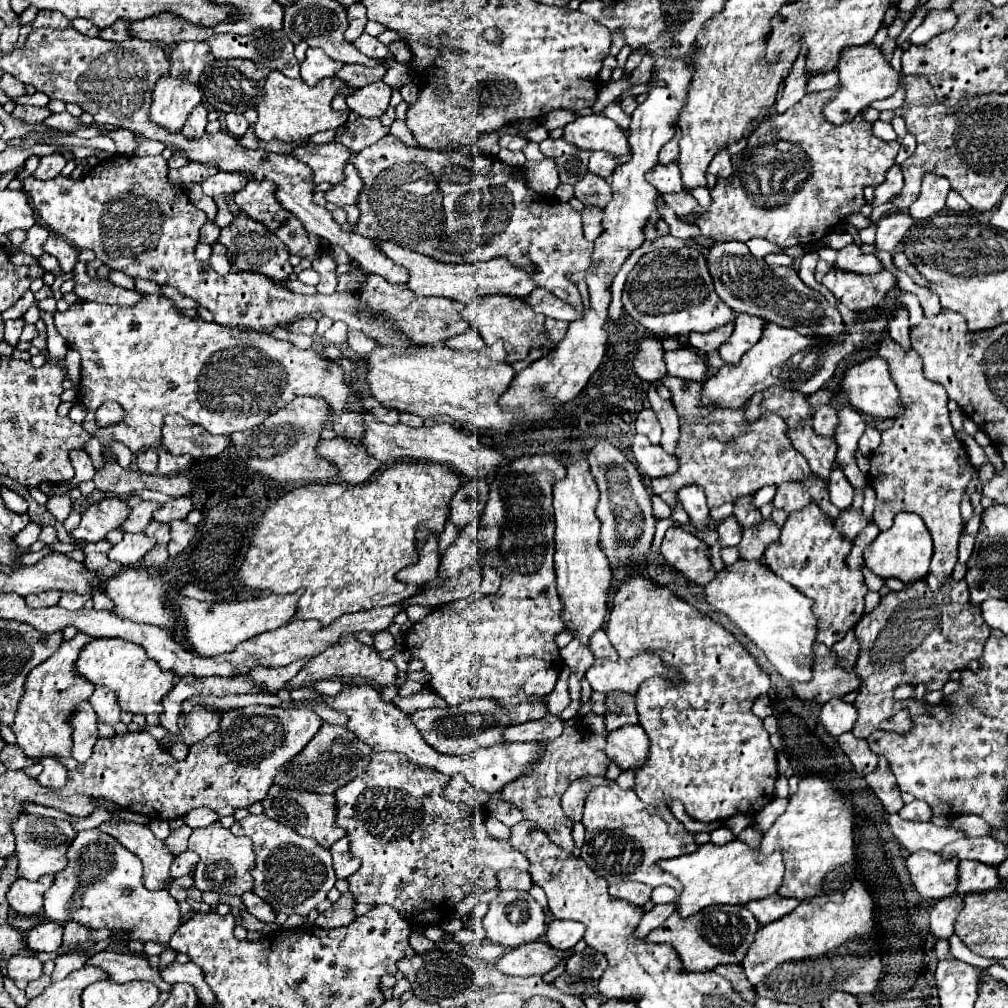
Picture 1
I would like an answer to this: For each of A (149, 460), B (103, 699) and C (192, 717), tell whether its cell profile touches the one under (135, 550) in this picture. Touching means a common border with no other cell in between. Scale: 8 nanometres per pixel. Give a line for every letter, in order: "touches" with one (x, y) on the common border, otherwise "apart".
A: apart
B: apart
C: apart

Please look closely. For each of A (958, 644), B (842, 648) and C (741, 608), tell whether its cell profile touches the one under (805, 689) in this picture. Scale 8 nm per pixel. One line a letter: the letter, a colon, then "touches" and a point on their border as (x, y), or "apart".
A: touches (859, 678)
B: touches (838, 661)
C: touches (811, 667)

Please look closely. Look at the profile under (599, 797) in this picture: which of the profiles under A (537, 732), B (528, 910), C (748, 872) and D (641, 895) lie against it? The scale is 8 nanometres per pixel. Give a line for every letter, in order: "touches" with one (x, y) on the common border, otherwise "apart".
A: apart
B: apart
C: touches (672, 858)
D: touches (623, 880)

